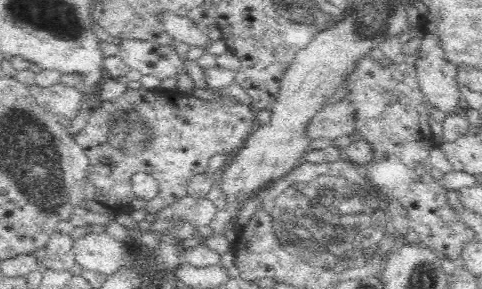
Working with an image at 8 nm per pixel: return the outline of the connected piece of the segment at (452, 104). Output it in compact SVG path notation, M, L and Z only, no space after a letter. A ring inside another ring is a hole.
M424 32L416 54L416 79L428 103L447 114L458 112L464 102L456 77L457 65L446 58L446 48L440 40L440 32Z

